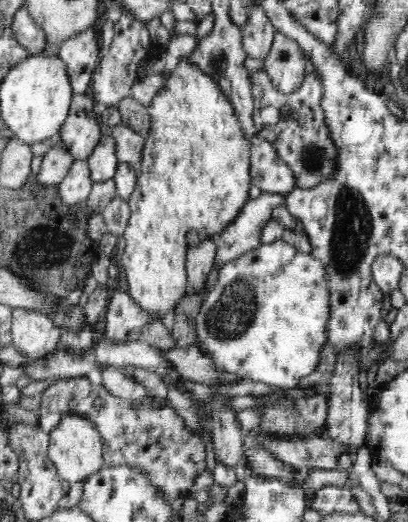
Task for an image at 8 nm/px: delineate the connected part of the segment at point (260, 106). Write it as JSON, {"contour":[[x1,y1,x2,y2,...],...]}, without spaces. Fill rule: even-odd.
{"contour":[[264,69,250,72,249,83,257,136,267,140,276,149,278,158,288,164,294,176,294,187,310,189,335,176,340,150,328,130,326,114,322,108,324,80,316,69,314,73,305,76,300,89,292,95,274,89]]}

